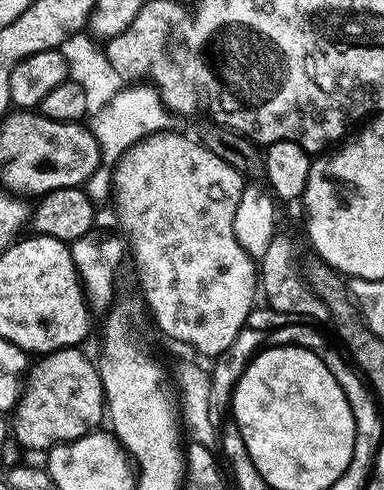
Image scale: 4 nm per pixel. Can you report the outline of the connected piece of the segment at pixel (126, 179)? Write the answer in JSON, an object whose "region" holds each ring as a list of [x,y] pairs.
{"region":[[[168,131],[165,133],[155,133],[152,137],[147,137],[144,141],[139,141],[129,151],[123,153],[123,157],[113,167],[113,202],[115,201],[115,213],[119,216],[119,221],[123,224],[122,232],[129,242],[129,251],[135,255],[135,265],[139,271],[139,285],[143,288],[141,292],[142,300],[146,308],[155,316],[155,325],[167,337],[172,337],[175,341],[184,341],[187,345],[192,345],[199,353],[204,353],[208,359],[214,359],[219,353],[225,352],[238,333],[247,324],[247,316],[251,309],[257,305],[257,265],[256,262],[237,243],[237,235],[233,235],[233,215],[237,211],[239,196],[245,184],[244,174],[238,169],[234,169],[225,159],[218,157],[213,150],[208,149],[206,144],[190,141],[187,137],[182,137],[179,131]]]}

